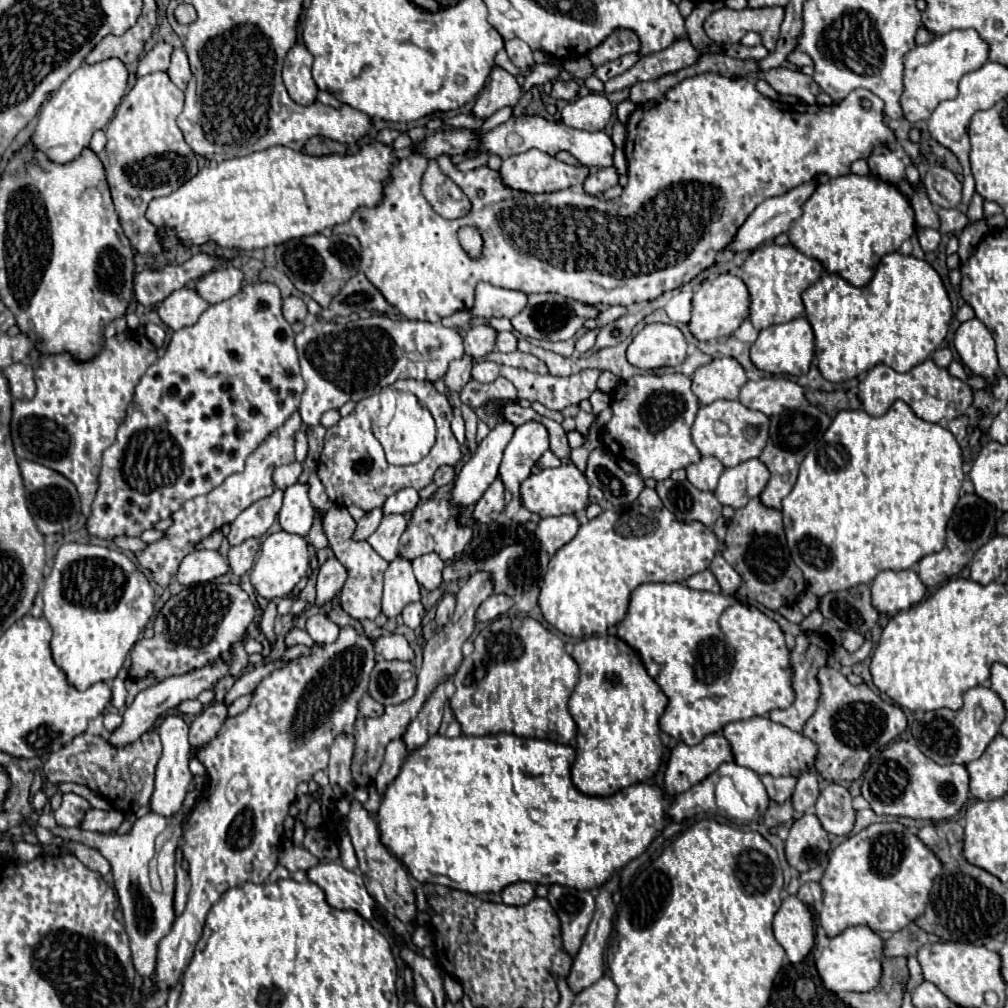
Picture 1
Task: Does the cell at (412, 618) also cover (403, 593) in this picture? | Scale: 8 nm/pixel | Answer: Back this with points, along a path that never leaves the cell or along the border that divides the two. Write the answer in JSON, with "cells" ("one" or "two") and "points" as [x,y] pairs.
{"cells":"two","points":[[401,615],[402,610],[404,610],[404,608],[408,604],[420,601]]}

